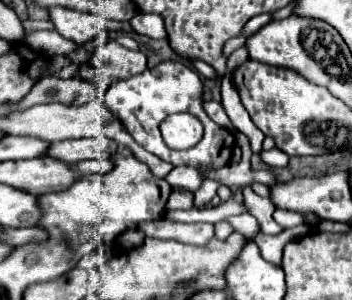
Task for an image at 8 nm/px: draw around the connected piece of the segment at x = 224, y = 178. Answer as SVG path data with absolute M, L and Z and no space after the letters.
M236 132L236 144L244 149L244 156L239 162L231 161L220 170L207 170L206 178L216 178L224 186L248 186L252 182L260 182L267 186L274 184L277 179L272 169L267 171L250 170L250 158L253 154L248 138L241 132Z

